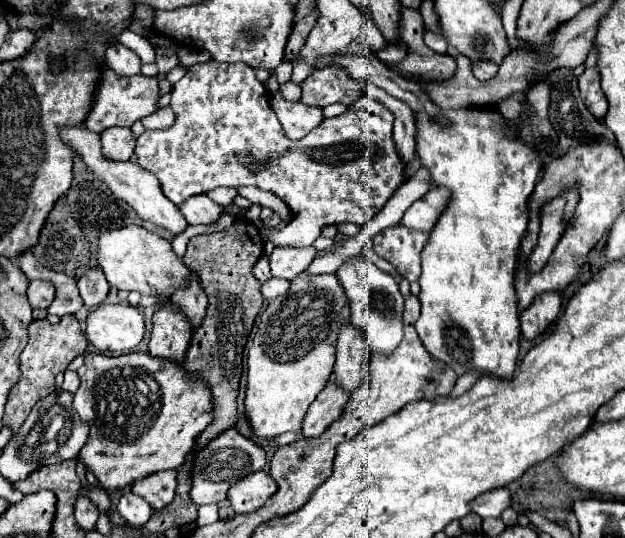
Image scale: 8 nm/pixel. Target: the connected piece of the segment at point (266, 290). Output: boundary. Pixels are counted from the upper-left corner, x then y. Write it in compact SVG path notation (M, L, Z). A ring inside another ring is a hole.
M270 279L262 285L262 295L266 301L270 301L270 299L276 299L278 295L286 295L288 287L290 287L290 281L286 279Z

